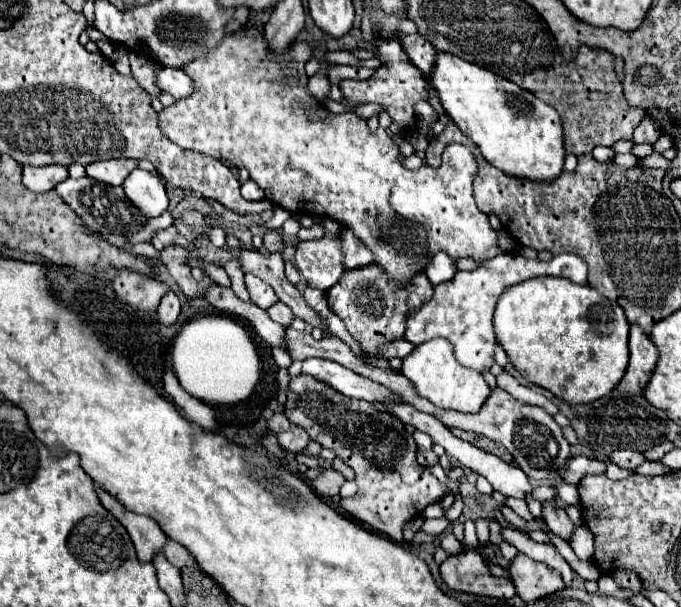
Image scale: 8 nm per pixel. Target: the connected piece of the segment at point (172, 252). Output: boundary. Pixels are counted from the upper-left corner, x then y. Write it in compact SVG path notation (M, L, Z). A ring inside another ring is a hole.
M169 245L169 247L161 249L161 253L159 253L159 263L163 263L167 267L171 277L177 281L179 289L187 297L199 297L201 289L199 289L197 281L191 277L191 267L189 267L187 259L189 259L189 251L179 245Z

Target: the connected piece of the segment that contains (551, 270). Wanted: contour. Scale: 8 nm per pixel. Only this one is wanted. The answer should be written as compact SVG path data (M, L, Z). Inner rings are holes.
M505 253L479 263L479 267L473 271L457 271L453 279L435 287L433 299L429 299L425 307L409 315L405 339L413 345L419 345L433 337L443 337L453 343L455 357L461 365L479 373L487 371L495 363L497 339L493 333L493 313L497 307L497 299L511 285L533 277L565 277L573 283L587 283L587 265L581 257L571 253L555 255L549 263L543 263L539 259L525 259L517 253Z

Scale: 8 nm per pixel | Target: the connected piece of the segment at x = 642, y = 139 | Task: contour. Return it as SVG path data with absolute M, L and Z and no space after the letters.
M645 117L639 127L635 129L635 137L633 143L655 143L659 139L659 127L651 117Z

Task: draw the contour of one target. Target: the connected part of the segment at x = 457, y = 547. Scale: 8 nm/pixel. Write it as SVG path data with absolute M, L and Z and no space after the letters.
M445 533L445 535L443 535L443 539L441 539L441 547L443 547L449 555L457 555L457 553L463 551L461 543L455 539L453 533Z

